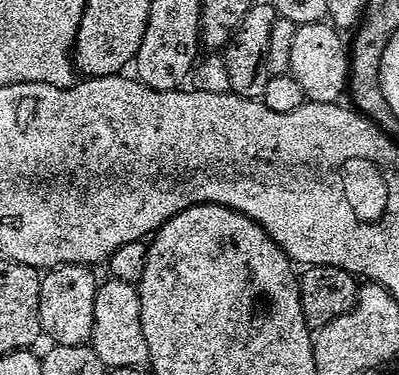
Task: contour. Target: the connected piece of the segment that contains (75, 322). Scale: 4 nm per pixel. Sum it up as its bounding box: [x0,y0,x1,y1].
[40,264,99,346]

